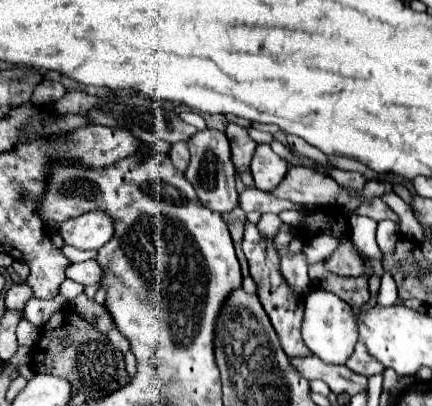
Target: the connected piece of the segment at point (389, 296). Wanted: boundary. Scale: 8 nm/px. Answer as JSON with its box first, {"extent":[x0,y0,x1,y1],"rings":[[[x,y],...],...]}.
{"extent":[377,271,398,306],"rings":[[[385,271],[381,278],[381,285],[378,292],[377,304],[391,306],[398,298],[398,288],[392,275]]]}

